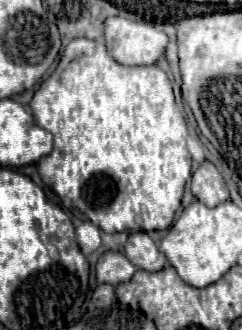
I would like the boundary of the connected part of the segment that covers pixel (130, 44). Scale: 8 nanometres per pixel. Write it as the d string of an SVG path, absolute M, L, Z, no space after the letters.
M108 17L104 21L104 41L110 57L120 65L152 65L164 53L168 37L152 25Z

